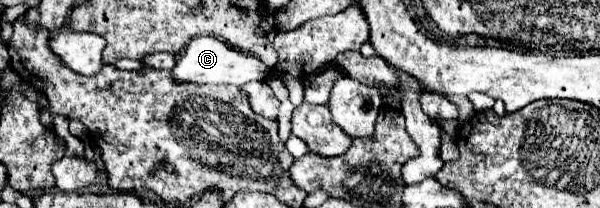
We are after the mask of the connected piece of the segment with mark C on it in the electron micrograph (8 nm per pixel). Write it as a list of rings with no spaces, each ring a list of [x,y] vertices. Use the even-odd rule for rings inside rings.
[[[195,37],[185,53],[181,55],[181,59],[177,61],[177,65],[173,67],[173,79],[177,83],[199,83],[199,85],[245,85],[251,81],[263,81],[267,77],[269,69],[267,65],[253,57],[253,55],[245,55],[237,49],[233,49],[231,45],[215,39],[215,37]]]

